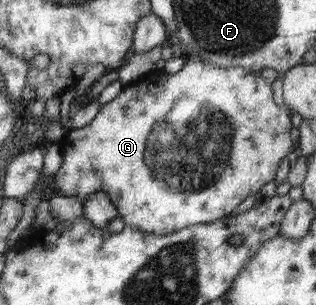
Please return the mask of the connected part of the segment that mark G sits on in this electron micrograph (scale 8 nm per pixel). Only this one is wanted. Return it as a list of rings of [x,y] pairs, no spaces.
[[[186,57],[184,67],[177,73],[167,74],[161,69],[151,71],[143,79],[124,87],[115,99],[100,106],[100,110],[89,125],[81,129],[69,129],[60,142],[63,152],[62,165],[59,171],[55,173],[55,185],[59,195],[75,197],[82,202],[95,193],[103,192],[109,195],[111,202],[115,204],[115,209],[118,211],[118,215],[122,217],[125,225],[133,226],[145,233],[169,235],[189,228],[191,225],[213,223],[217,219],[222,220],[245,197],[256,195],[265,183],[269,183],[275,177],[281,159],[289,153],[289,149],[291,149],[289,131],[291,131],[291,117],[287,115],[285,109],[281,109],[273,101],[271,83],[267,83],[260,73],[252,72],[240,66],[219,68],[207,61],[195,61],[194,57],[193,59]]]

